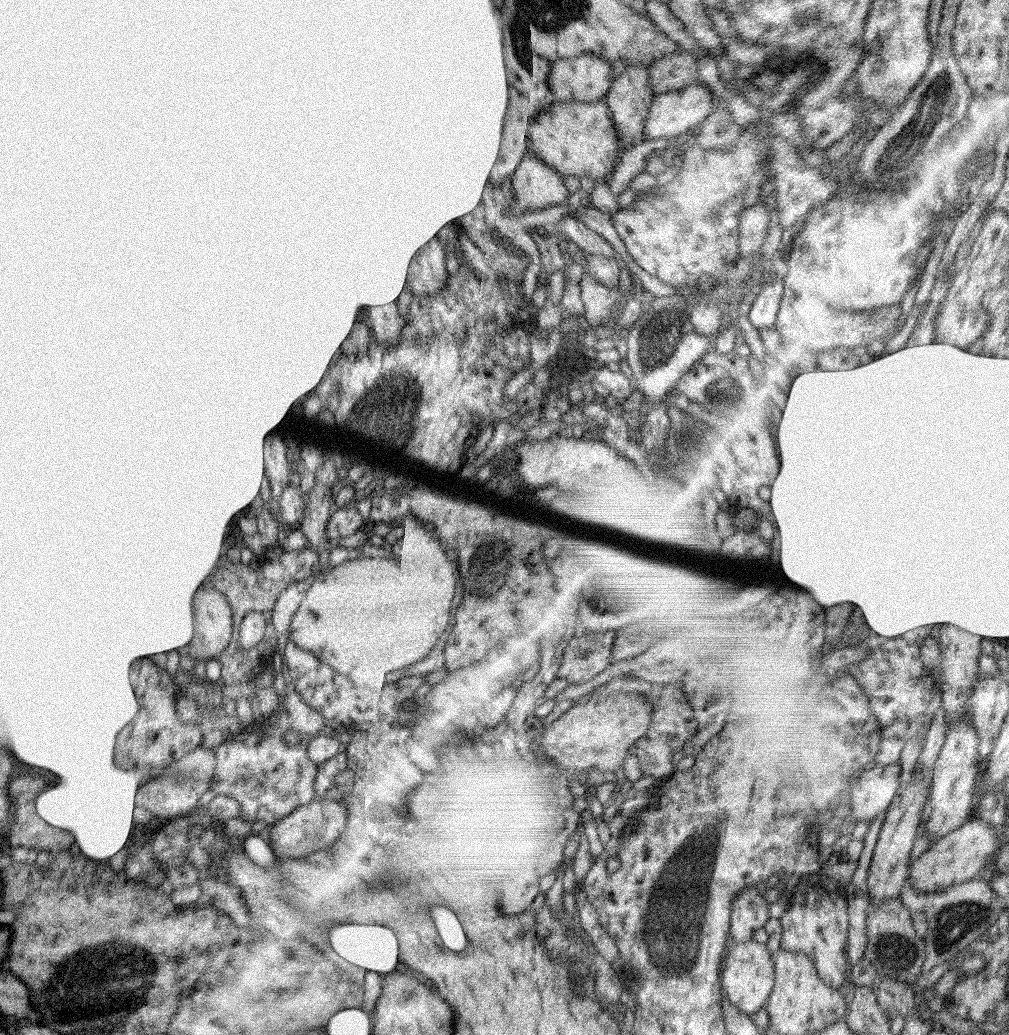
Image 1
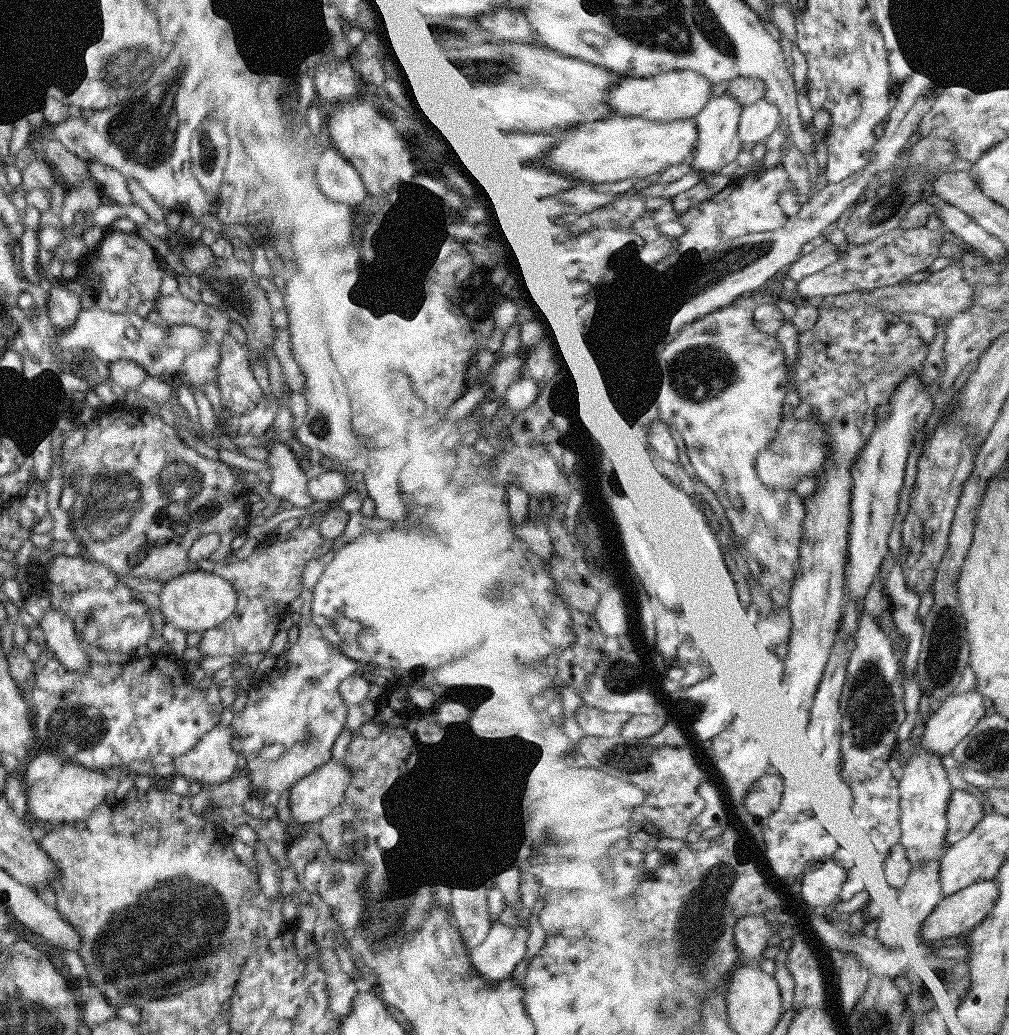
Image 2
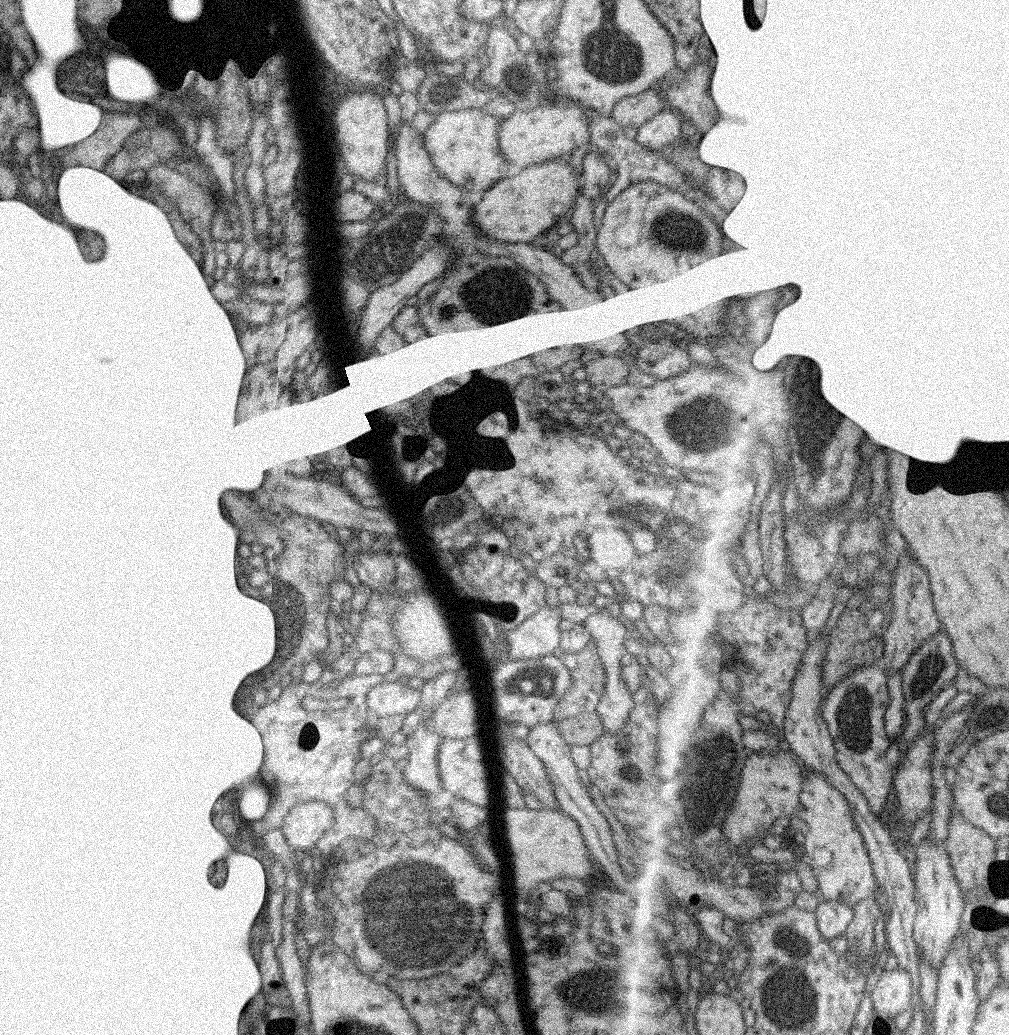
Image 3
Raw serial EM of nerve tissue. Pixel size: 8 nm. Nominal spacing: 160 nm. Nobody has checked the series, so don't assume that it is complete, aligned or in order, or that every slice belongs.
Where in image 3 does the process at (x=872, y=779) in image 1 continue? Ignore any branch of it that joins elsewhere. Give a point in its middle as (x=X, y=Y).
(x=834, y=919)

